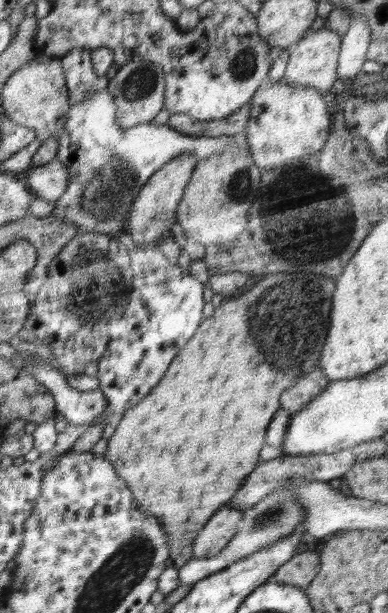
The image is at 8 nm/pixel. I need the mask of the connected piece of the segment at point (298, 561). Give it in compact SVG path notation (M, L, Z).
M306 550L294 555L272 575L276 583L284 583L300 588L307 587L320 572L319 554Z

